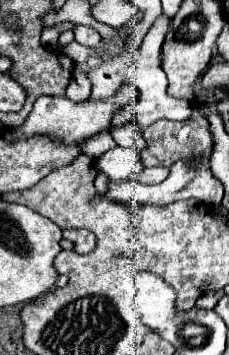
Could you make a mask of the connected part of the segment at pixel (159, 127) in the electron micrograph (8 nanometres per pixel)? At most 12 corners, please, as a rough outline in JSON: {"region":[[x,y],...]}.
{"region":[[192,107],[196,137],[182,123],[160,119],[144,129],[146,167],[178,159],[210,157],[206,117]]}

